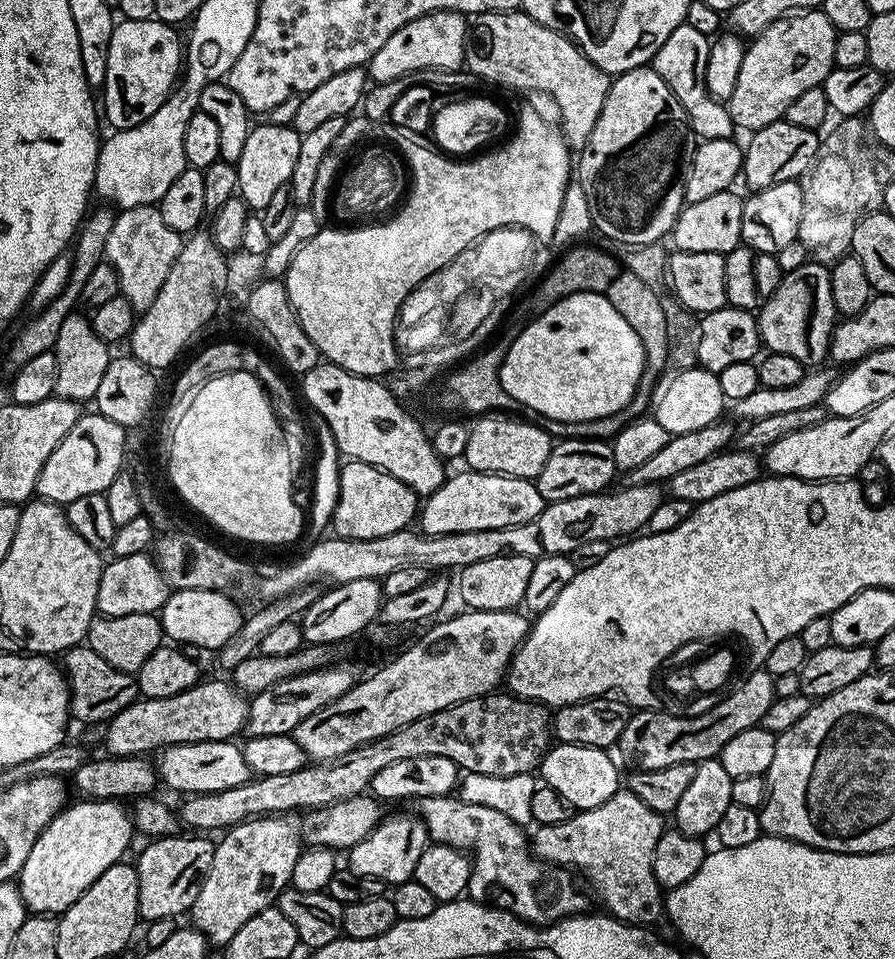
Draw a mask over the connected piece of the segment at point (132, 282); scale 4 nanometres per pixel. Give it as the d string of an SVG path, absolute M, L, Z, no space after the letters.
M147 204L125 208L117 215L114 230L110 230L110 238L106 238L104 254L118 274L120 295L131 302L137 313L146 311L154 298L158 298L158 290L162 290L162 282L166 282L166 274L170 274L178 258L181 243L181 233L166 226L159 207Z

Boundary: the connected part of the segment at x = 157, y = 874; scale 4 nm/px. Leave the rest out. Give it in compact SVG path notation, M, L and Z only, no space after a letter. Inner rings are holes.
M173 834L153 839L144 848L144 853L140 856L140 861L135 861L134 867L138 874L138 910L139 919L144 922L153 920L171 920L180 918L180 915L187 913L191 909L194 898L198 898L198 890L210 870L210 862L214 862L214 850L216 844L211 839L200 834L184 834L180 836Z

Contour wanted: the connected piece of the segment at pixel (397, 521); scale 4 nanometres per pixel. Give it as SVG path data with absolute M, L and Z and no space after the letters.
M361 460L340 464L340 489L330 525L335 535L347 540L382 538L382 534L394 534L409 527L417 516L418 497L409 484Z

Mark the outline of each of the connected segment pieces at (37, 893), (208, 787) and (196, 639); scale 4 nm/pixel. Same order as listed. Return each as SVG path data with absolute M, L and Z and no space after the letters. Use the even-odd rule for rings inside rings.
M81 799L76 803L80 804L65 807L48 823L22 866L18 887L29 913L63 914L110 866L125 859L124 851L134 837L129 809L127 812L125 805L115 800Z
M199 740L193 744L169 744L159 753L160 761L155 761L156 775L161 785L165 784L172 792L183 794L199 794L202 792L221 792L234 790L234 786L242 786L253 779L254 773L250 766L246 766L244 749L239 743L232 740Z
M178 589L169 595L168 601L159 610L160 625L164 628L165 637L177 645L189 644L198 649L218 650L238 634L244 625L245 617L228 601L227 591L214 589Z

